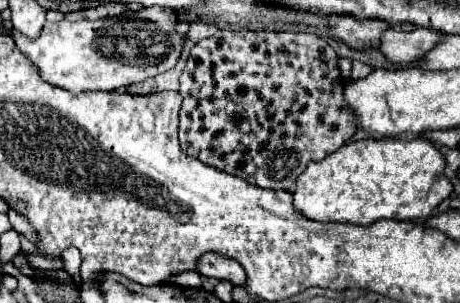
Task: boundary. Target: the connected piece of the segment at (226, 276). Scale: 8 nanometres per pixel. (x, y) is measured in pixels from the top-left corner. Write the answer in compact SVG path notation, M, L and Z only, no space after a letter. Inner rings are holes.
M205 255L201 261L201 275L219 281L229 281L231 285L245 287L247 273L233 259L223 259L221 255Z

